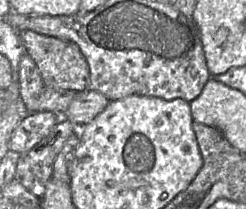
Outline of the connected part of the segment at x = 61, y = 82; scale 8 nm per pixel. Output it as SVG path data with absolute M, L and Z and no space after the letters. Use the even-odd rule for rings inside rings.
M20 30L18 33L25 52L31 56L38 68L44 86L74 92L89 88L88 65L76 44L32 30Z

